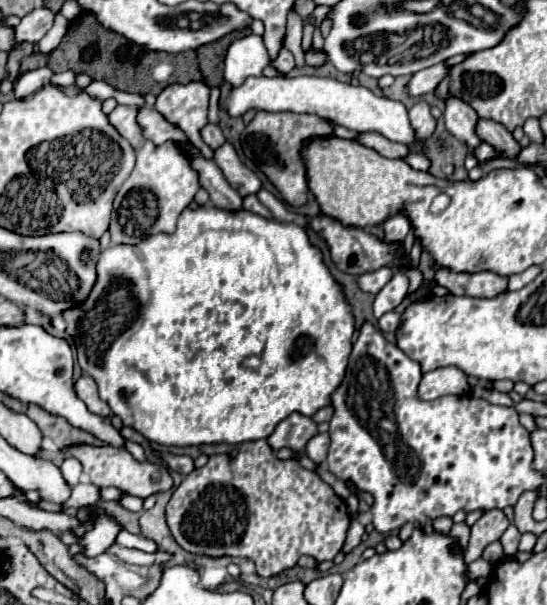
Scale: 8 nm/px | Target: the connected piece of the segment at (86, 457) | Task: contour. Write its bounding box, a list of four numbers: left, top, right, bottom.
[66,443,174,499]

